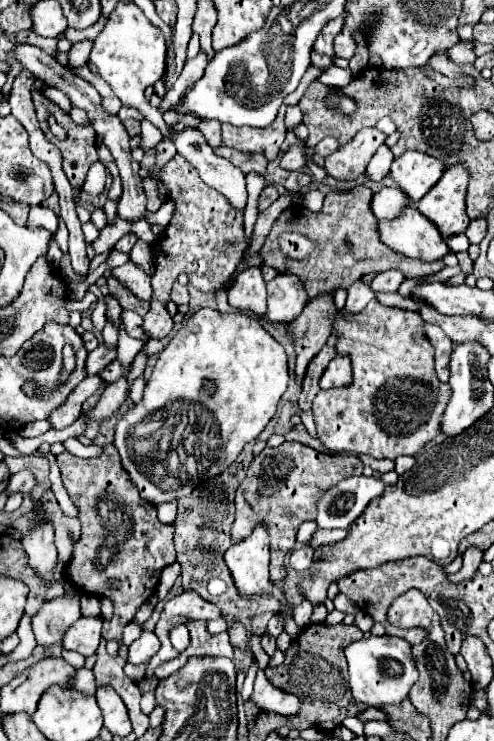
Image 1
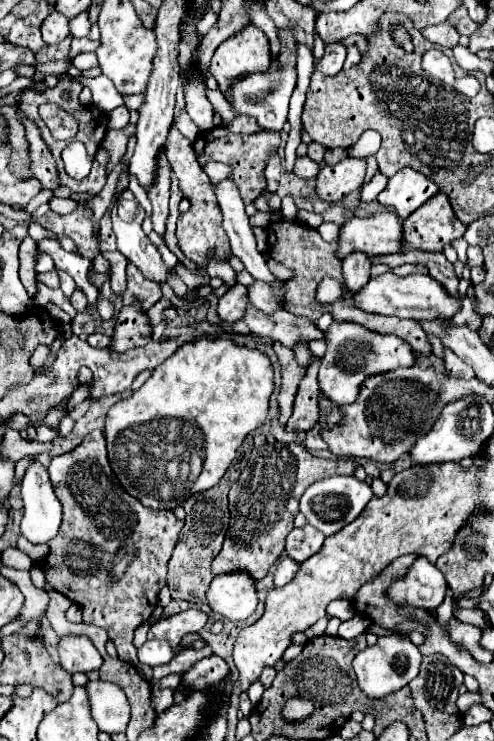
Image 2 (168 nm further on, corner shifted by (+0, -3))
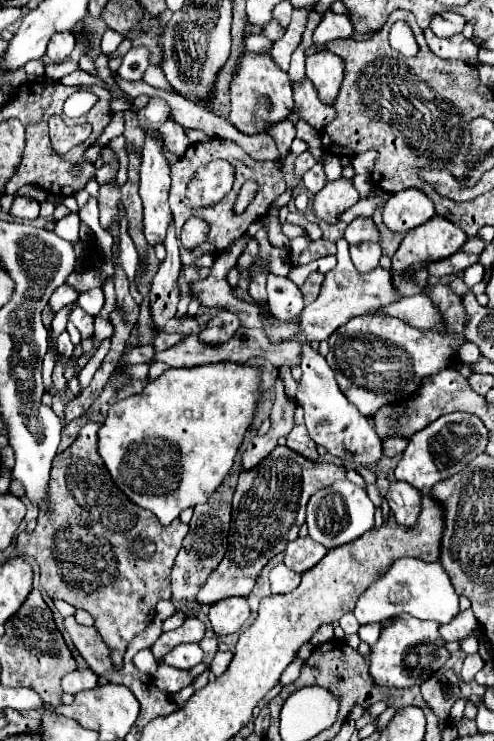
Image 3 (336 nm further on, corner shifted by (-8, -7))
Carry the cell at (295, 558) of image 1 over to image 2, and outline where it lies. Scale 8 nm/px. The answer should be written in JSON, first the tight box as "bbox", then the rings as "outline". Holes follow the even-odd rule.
{"bbox":[274,557,300,587],"outline":[[[282,557],[280,563],[276,565],[276,571],[274,571],[274,583],[276,587],[282,587],[286,583],[290,583],[296,575],[296,571],[300,569],[300,563],[296,563],[294,559],[288,559],[288,557]]]}

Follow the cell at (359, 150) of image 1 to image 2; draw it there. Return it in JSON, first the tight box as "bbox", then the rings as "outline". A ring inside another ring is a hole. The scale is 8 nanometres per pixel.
{"bbox":[316,157,366,201],"outline":[[[348,157],[336,165],[324,165],[318,173],[316,193],[324,201],[342,201],[364,185],[366,159]]]}

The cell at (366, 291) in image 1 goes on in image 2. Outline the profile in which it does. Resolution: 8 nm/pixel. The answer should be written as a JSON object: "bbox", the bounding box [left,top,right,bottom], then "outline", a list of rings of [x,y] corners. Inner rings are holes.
{"bbox":[342,253,370,291],"outline":[[[350,253],[350,255],[346,255],[342,275],[346,279],[346,285],[352,291],[360,291],[360,287],[364,287],[364,283],[368,283],[368,279],[370,279],[368,255],[366,253]]]}

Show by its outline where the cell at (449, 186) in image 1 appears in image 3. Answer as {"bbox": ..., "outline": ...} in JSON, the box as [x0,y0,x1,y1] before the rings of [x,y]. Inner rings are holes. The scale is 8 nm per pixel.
{"bbox":[392,217,466,297],"outline":[[[434,217],[432,221],[408,231],[408,235],[404,237],[404,241],[400,243],[398,251],[392,257],[392,283],[396,283],[396,291],[400,291],[400,297],[408,297],[408,295],[418,295],[424,291],[426,281],[428,281],[428,263],[446,259],[450,255],[454,255],[464,243],[466,243],[466,233],[462,229],[458,229],[454,223],[450,223],[444,217]]]}

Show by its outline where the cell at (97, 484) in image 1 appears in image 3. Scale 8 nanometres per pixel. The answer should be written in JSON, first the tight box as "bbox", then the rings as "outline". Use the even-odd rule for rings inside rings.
{"bbox":[16,423,188,665],"outline":[[[86,423],[76,441],[66,451],[56,455],[52,461],[52,483],[48,487],[50,513],[44,515],[42,507],[36,529],[32,533],[22,531],[16,539],[16,547],[22,555],[34,557],[38,561],[40,585],[52,599],[62,599],[94,617],[96,629],[110,649],[112,663],[122,665],[128,643],[154,619],[156,603],[160,599],[170,599],[170,571],[182,547],[182,539],[188,533],[188,525],[176,519],[176,523],[164,527],[150,511],[120,495],[122,491],[112,483],[96,451],[98,429],[98,423]]]}

